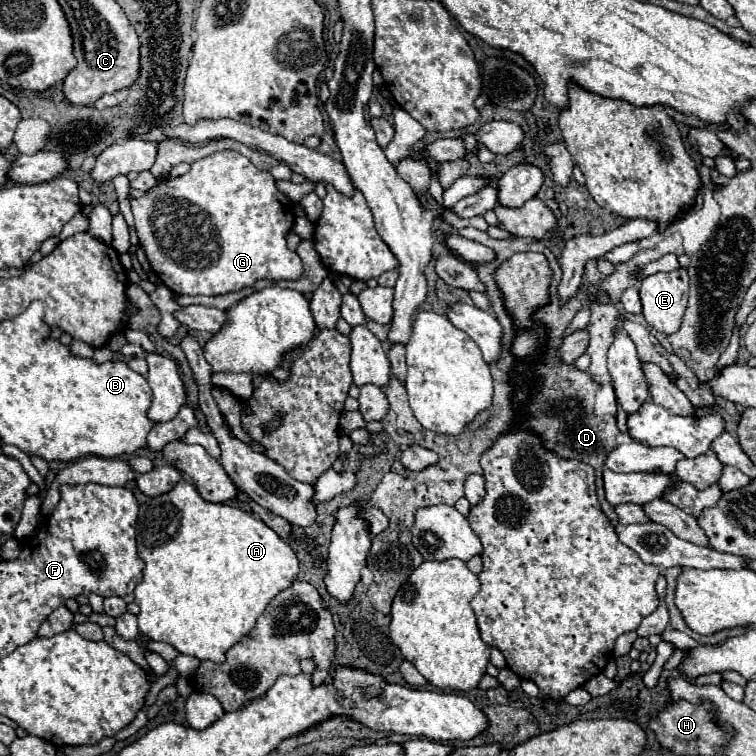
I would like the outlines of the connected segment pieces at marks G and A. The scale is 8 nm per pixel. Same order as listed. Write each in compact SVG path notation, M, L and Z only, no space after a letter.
M222 151L222 153L208 155L204 159L194 161L190 165L188 173L184 173L184 175L180 175L176 179L160 181L156 187L146 191L144 197L132 199L132 213L134 213L134 223L136 223L136 233L140 237L140 245L146 249L146 255L148 255L148 261L150 261L152 269L162 279L162 283L170 291L174 291L174 293L180 293L180 295L224 295L224 293L240 291L244 287L252 287L260 279L280 281L280 279L298 279L302 275L302 261L300 261L300 257L286 247L286 235L292 229L294 219L296 219L294 203L284 193L278 191L276 179L268 171L256 169L244 155L240 155L236 151Z
M180 481L172 491L164 493L164 495L158 495L158 497L150 497L150 499L146 499L146 503L140 505L140 515L138 515L138 525L136 525L136 541L138 541L138 555L146 563L146 567L144 567L144 579L134 589L134 597L136 597L136 603L140 607L140 615L138 615L138 627L140 627L140 631L146 637L150 637L152 641L164 641L164 643L176 647L180 653L198 657L200 661L210 659L214 663L224 663L226 661L226 657L224 657L226 651L234 643L238 643L244 635L248 635L252 631L258 615L268 607L268 603L280 591L284 591L286 587L292 585L292 581L294 581L294 577L298 573L296 553L262 519L256 519L252 513L246 513L246 511L242 511L238 507L232 507L232 505L216 505L216 503L204 501L190 481Z

